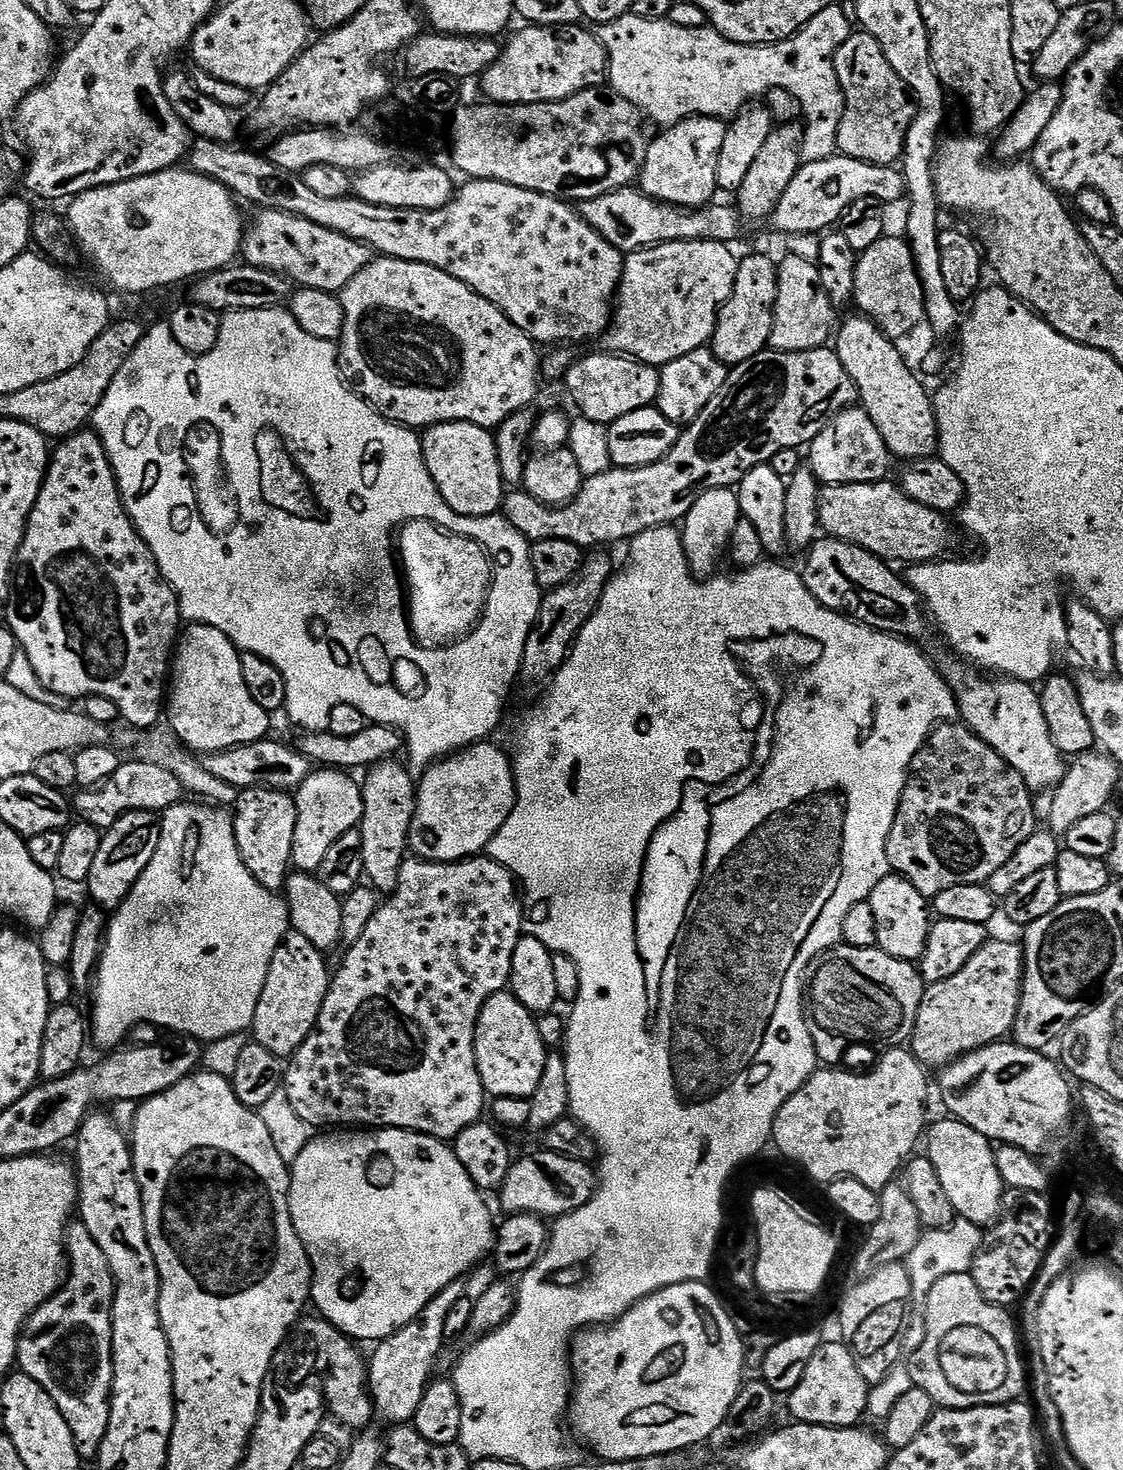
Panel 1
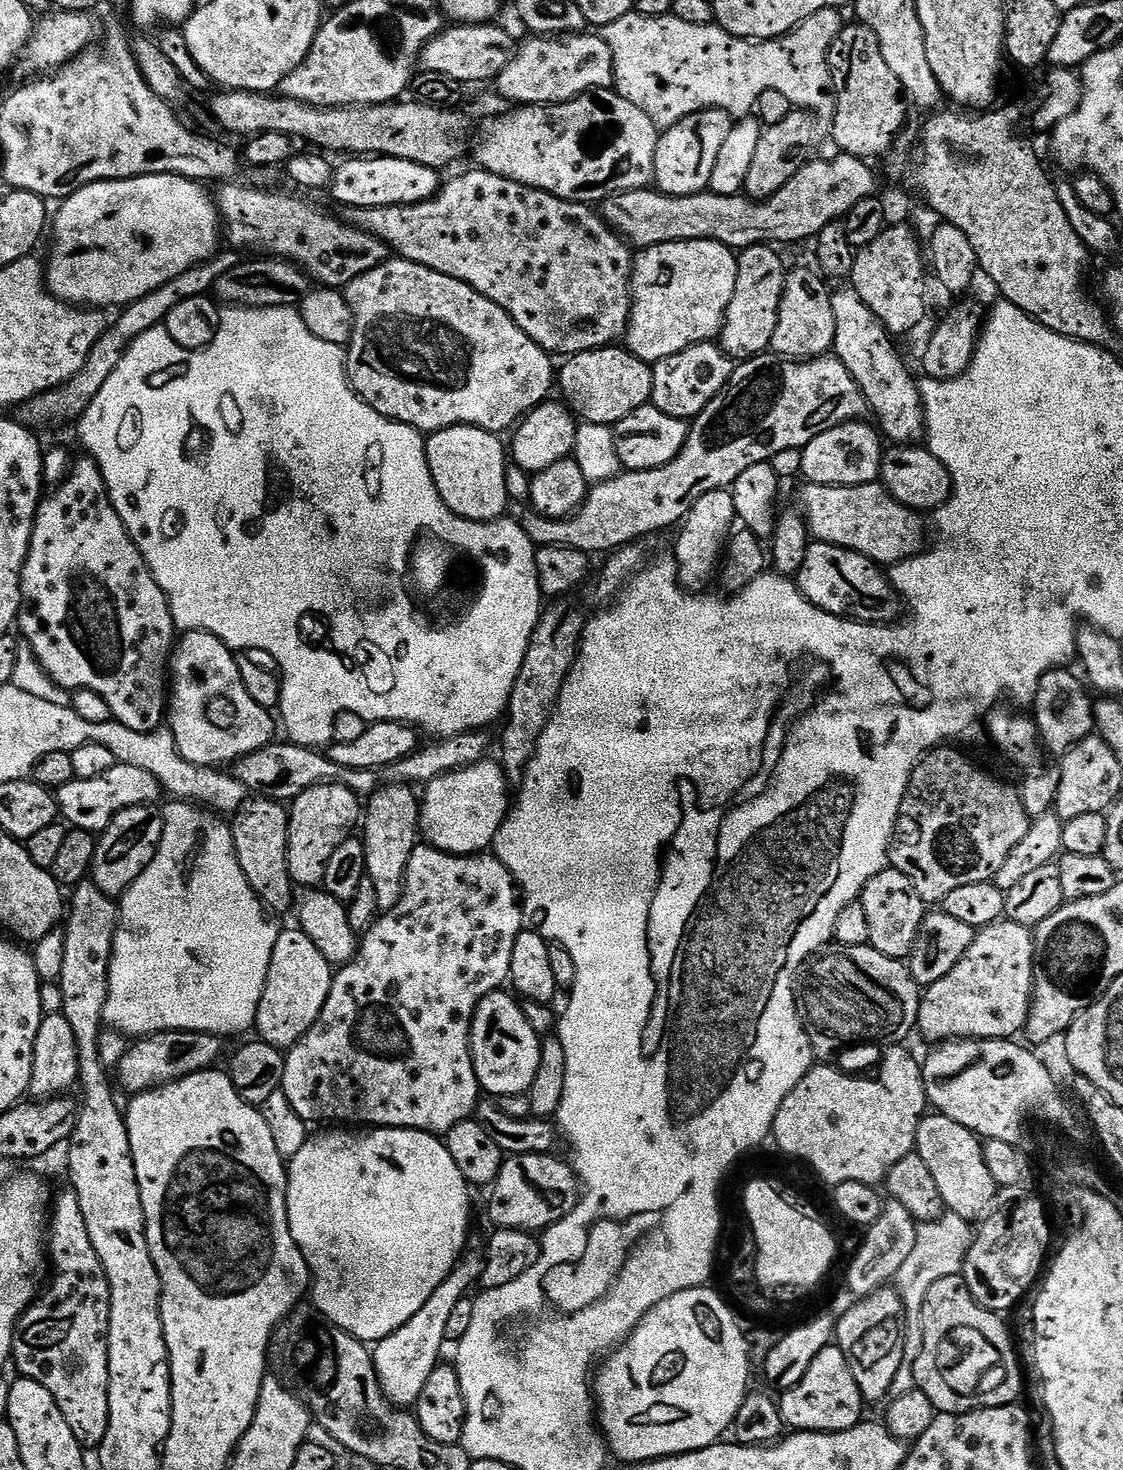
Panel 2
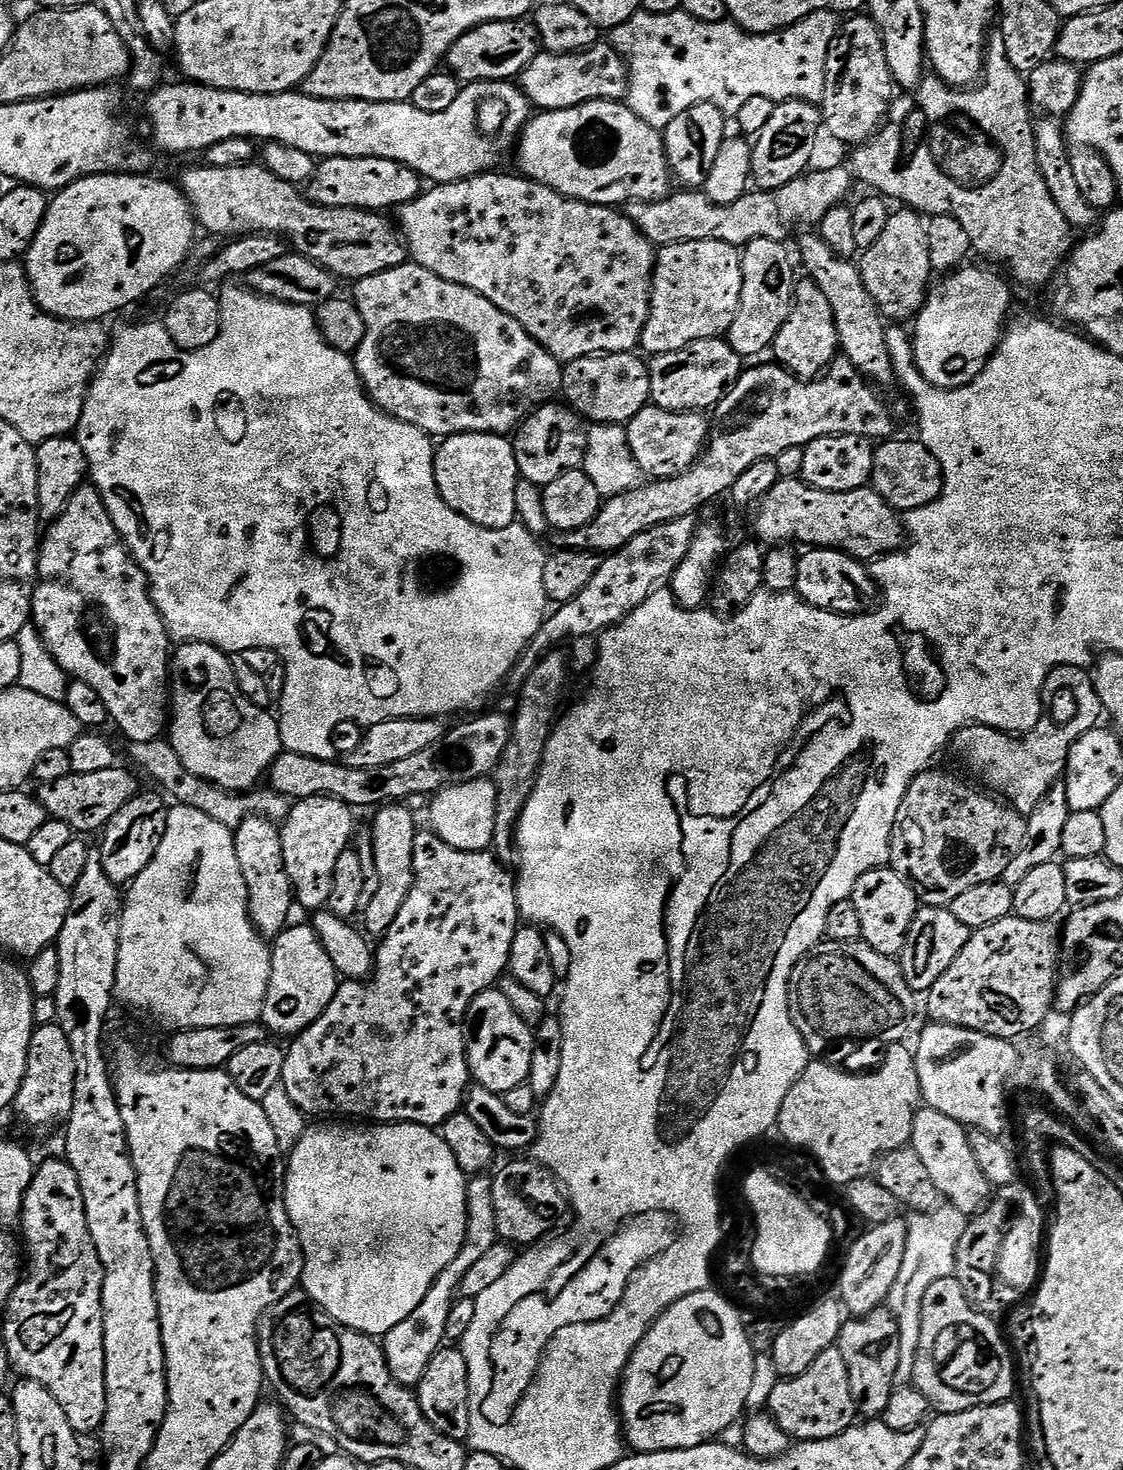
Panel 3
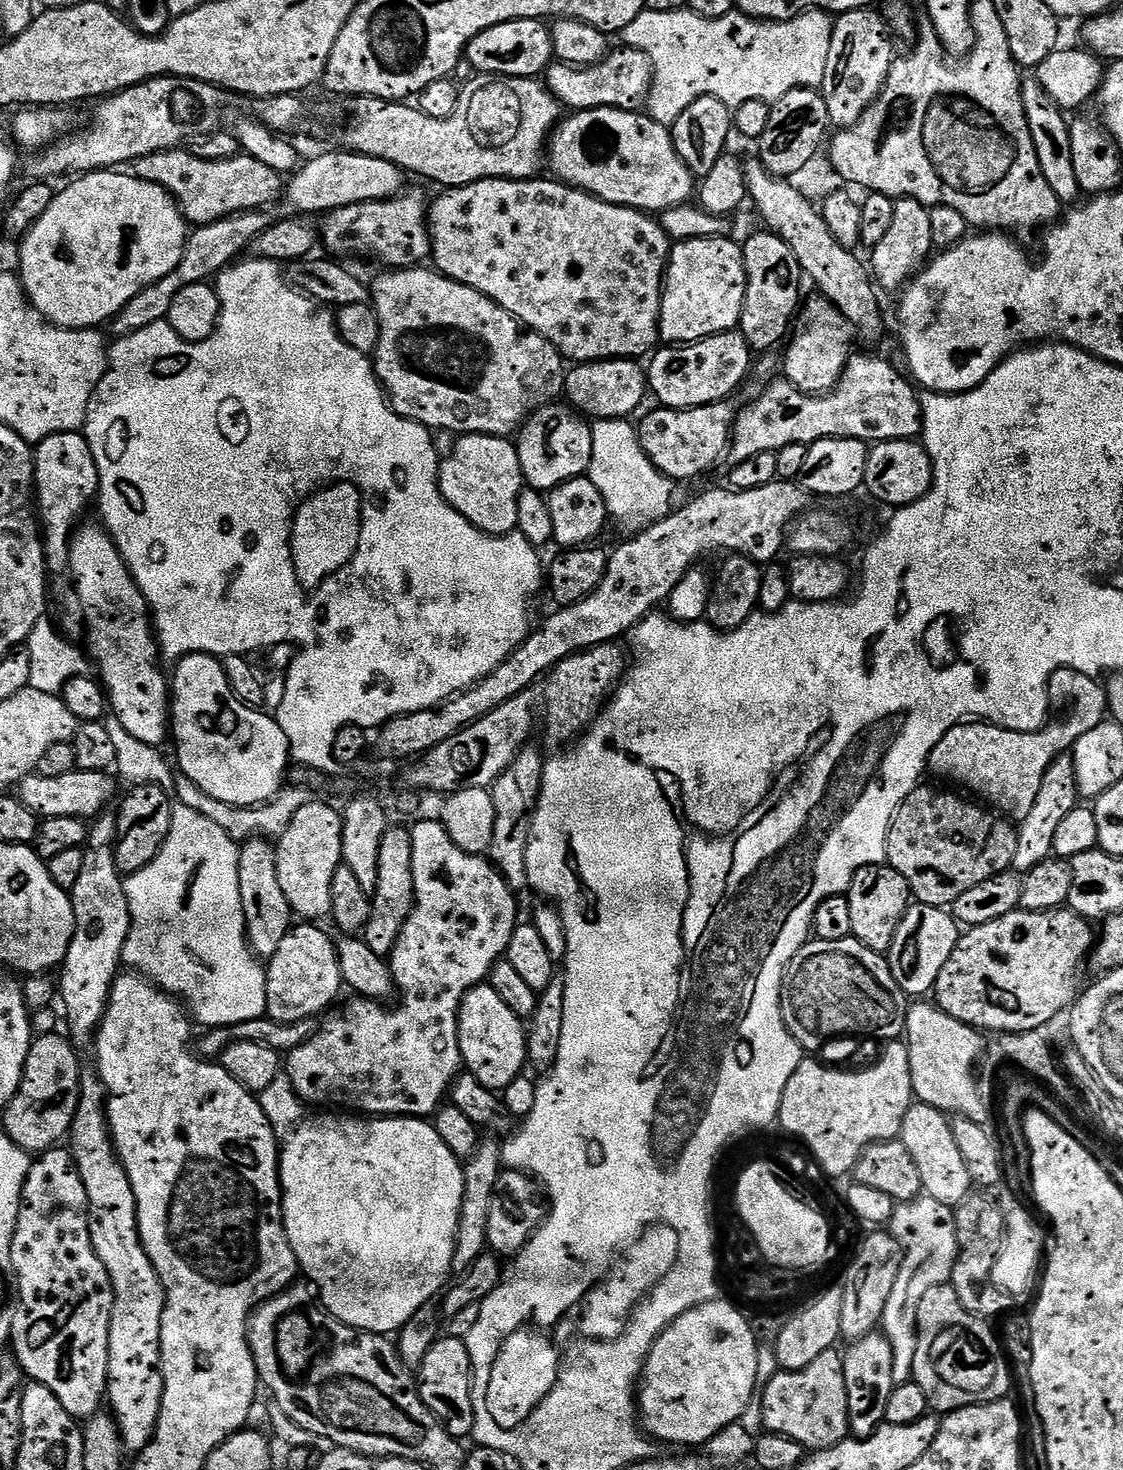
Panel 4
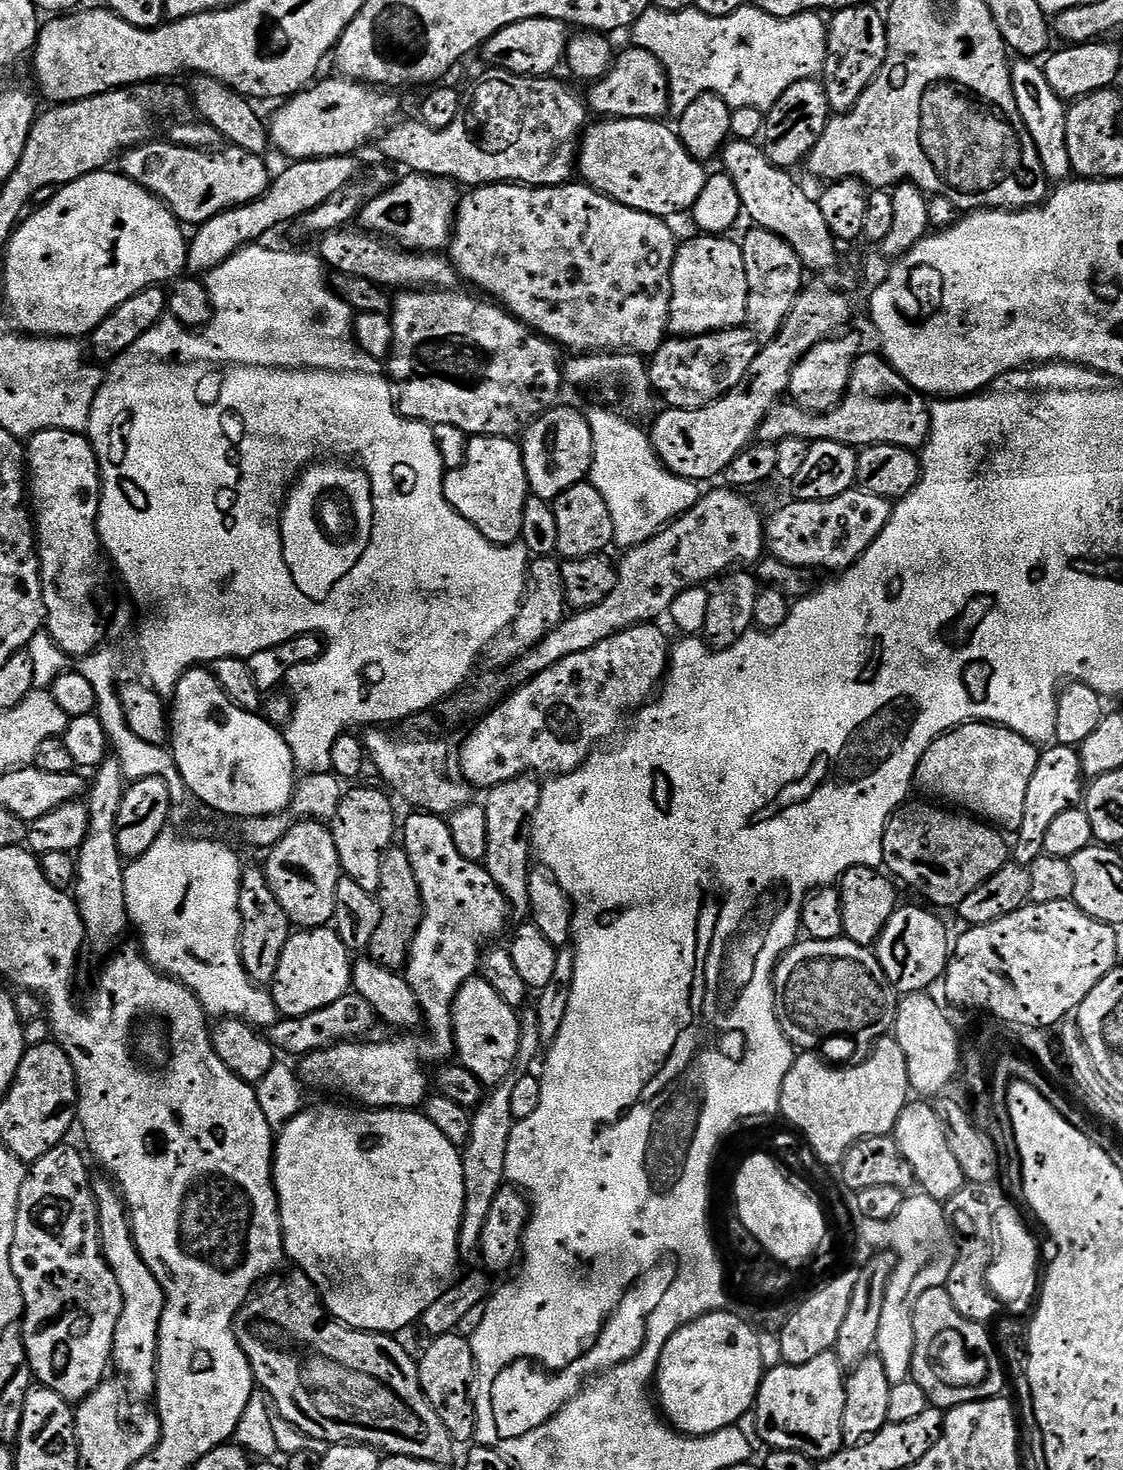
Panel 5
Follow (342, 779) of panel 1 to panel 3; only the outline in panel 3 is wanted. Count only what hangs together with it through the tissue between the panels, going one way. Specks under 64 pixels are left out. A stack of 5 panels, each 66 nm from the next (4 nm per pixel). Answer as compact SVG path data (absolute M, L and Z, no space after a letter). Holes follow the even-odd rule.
M333 796L297 800L289 808L292 809L288 812L288 821L283 821L280 833L284 869L292 883L295 903L311 910L327 909L330 886L334 886L334 865L354 840L353 809Z

